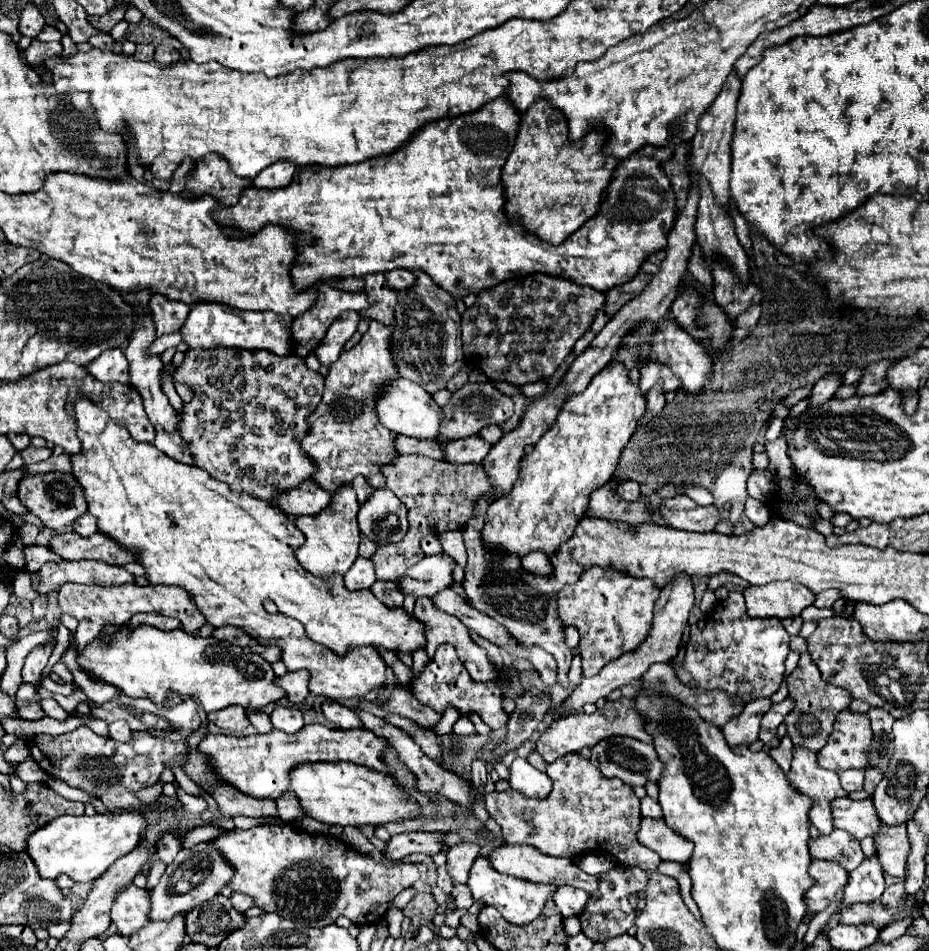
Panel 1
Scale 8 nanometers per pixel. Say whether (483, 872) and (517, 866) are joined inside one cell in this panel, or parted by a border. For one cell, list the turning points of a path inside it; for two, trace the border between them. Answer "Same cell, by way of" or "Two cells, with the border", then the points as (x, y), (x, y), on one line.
Two cells, with the border (486, 856), (492, 868), (495, 868), (502, 874), (509, 874), (534, 884), (557, 887)

